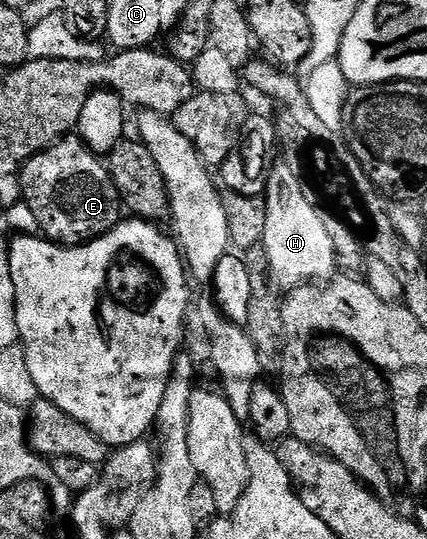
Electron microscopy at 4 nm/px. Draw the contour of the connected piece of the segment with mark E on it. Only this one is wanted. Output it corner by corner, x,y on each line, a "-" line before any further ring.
72,132
41,153
34,154
17,177
23,189
23,202
31,209
31,214
39,225
38,233
47,241
56,242
58,246
83,246
86,242
107,234
121,221
119,193
113,184
111,173
107,171
104,159
94,154
78,133

